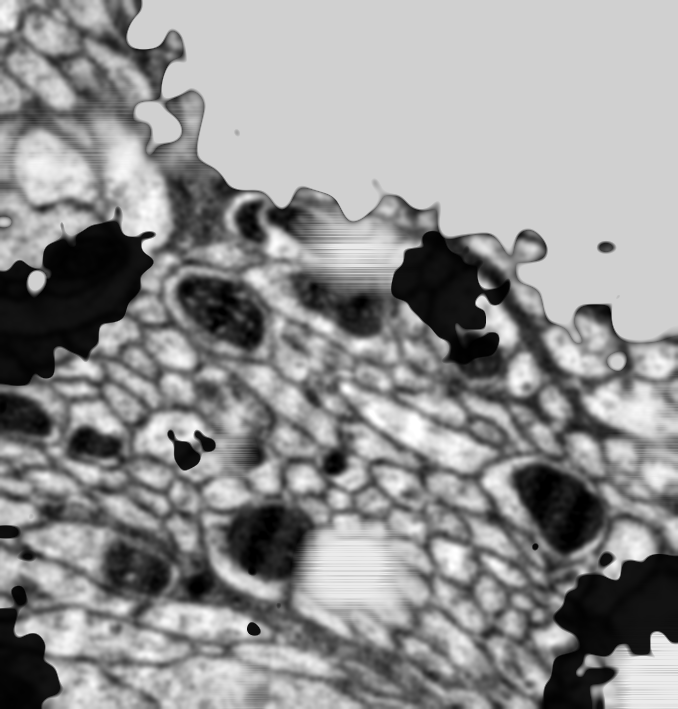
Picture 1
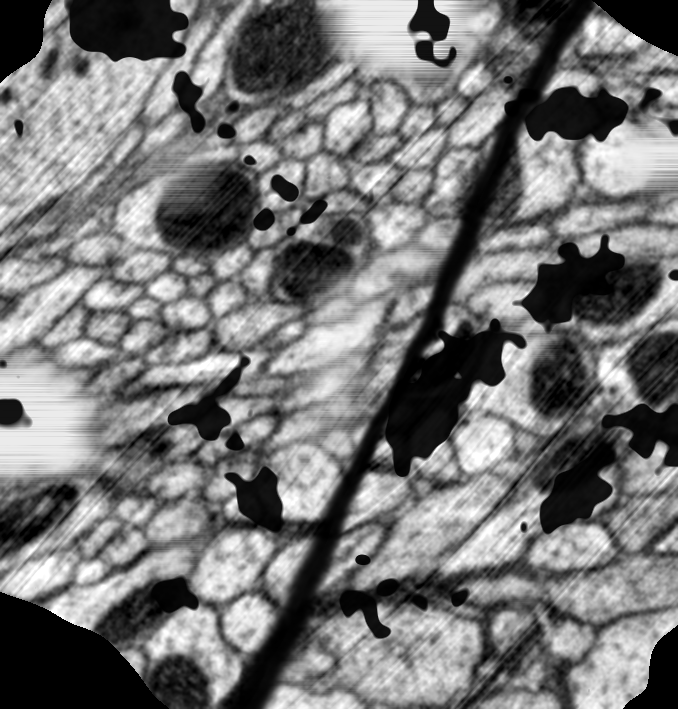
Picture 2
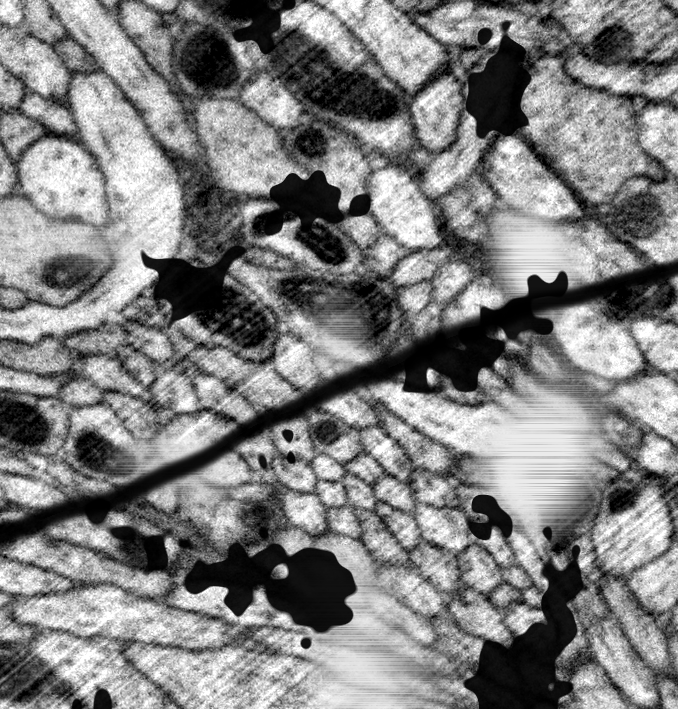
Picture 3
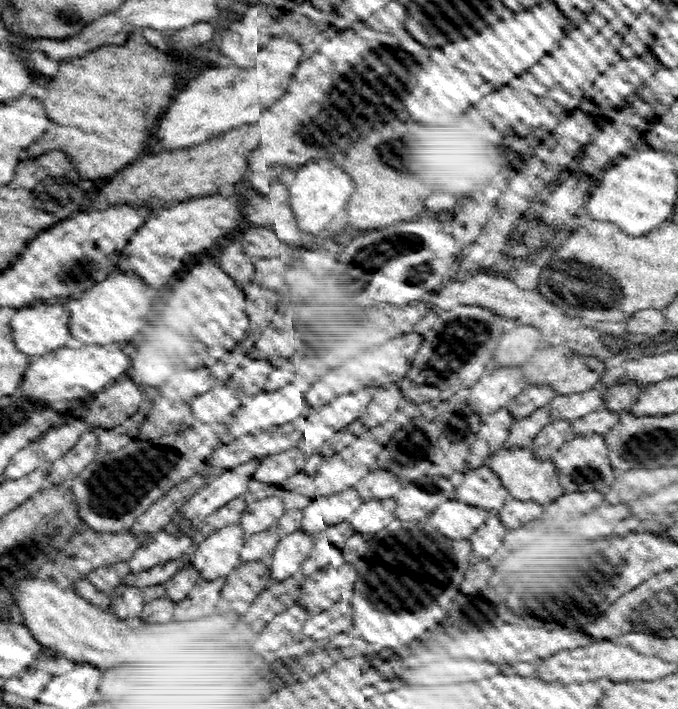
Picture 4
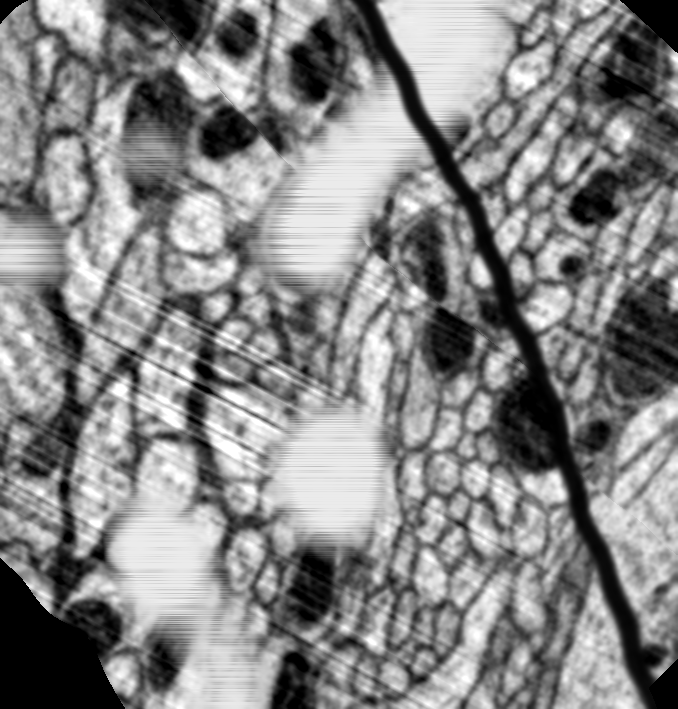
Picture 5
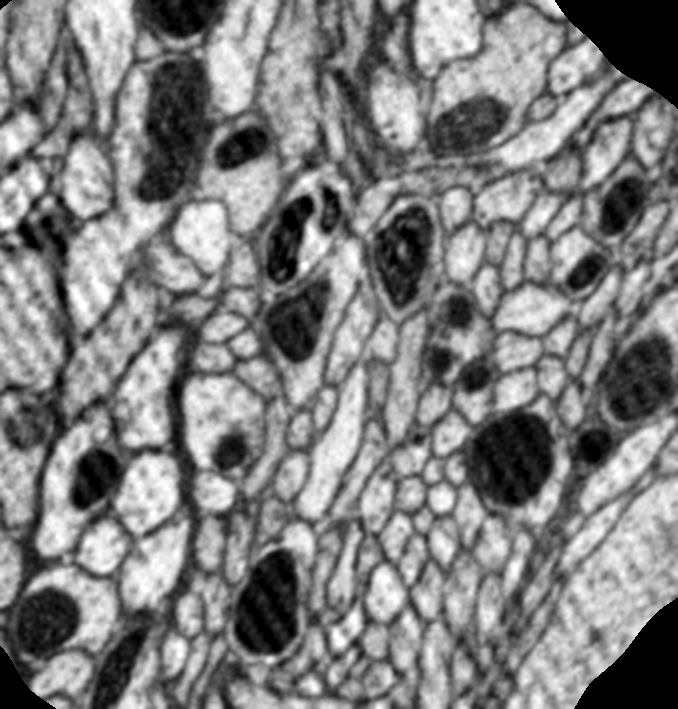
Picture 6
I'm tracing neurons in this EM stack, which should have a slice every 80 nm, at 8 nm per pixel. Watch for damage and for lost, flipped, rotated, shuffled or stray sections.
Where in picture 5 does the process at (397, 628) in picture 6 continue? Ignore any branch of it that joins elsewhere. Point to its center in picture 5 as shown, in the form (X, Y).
(447, 619)

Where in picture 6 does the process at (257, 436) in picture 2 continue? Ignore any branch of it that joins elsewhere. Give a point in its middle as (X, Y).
(301, 430)

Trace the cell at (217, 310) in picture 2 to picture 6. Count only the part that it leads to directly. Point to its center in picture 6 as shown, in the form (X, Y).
(406, 460)

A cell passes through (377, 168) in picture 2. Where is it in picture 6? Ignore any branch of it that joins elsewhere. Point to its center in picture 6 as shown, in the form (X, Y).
(511, 276)

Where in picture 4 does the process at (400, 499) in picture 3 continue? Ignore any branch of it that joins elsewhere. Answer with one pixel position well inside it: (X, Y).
(259, 516)

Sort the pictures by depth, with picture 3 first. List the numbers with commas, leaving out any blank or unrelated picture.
3, 1, 6, 4, 5, 2

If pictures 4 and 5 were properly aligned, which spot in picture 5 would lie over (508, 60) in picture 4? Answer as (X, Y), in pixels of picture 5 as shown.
(250, 19)

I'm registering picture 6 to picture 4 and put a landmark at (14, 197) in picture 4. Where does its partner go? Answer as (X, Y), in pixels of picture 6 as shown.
(4, 455)

